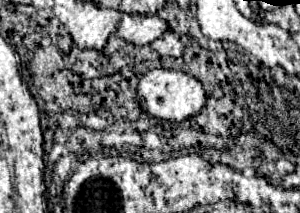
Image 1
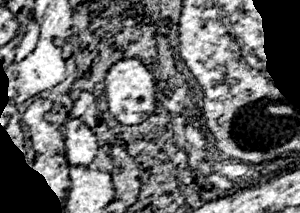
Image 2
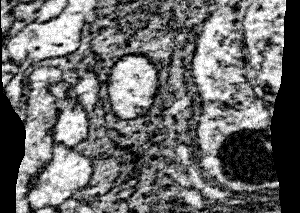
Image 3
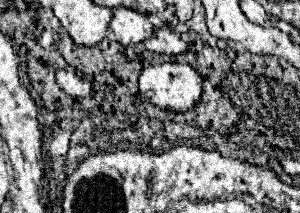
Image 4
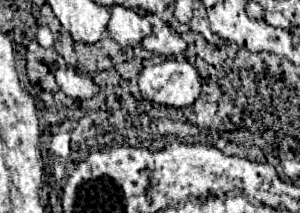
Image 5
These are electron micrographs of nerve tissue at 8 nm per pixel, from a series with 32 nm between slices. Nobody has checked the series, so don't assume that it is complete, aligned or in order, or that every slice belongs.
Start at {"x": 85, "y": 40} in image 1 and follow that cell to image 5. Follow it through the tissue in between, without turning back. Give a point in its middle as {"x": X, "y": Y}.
{"x": 86, "y": 22}

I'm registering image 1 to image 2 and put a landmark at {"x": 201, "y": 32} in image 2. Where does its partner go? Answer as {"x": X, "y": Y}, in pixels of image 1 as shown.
{"x": 205, "y": 178}

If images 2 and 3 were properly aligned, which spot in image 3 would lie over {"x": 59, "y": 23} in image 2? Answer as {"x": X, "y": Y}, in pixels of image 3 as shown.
{"x": 88, "y": 1}

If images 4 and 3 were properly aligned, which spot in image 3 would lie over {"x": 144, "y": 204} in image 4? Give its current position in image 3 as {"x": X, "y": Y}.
{"x": 248, "y": 111}

